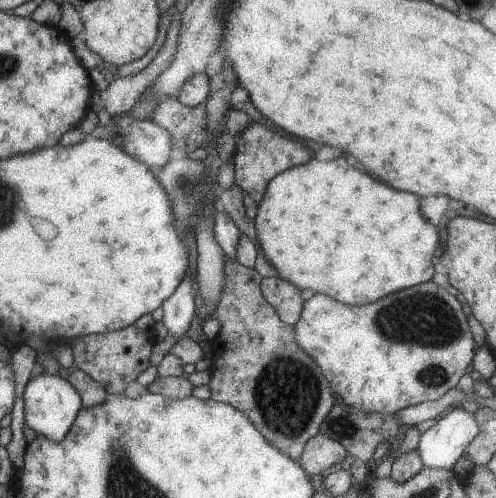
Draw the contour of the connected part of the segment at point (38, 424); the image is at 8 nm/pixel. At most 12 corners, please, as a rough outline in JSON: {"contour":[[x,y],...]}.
{"contour":[[44,372],[23,390],[25,426],[53,442],[64,438],[79,393]]}

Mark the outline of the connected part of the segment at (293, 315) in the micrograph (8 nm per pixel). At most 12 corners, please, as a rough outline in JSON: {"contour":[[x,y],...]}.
{"contour":[[261,277],[262,297],[279,320],[294,325],[300,290],[279,277]]}

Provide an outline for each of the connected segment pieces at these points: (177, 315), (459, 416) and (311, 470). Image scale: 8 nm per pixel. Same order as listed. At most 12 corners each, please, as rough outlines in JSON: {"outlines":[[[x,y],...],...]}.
{"outlines":[[[185,273],[160,304],[163,326],[185,334],[198,293],[193,273]],[[460,405],[420,434],[423,467],[451,470],[477,436]],[[317,433],[305,442],[297,462],[311,478],[340,463],[340,442]]]}

